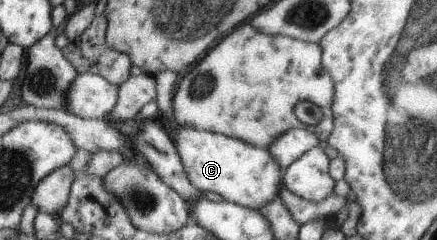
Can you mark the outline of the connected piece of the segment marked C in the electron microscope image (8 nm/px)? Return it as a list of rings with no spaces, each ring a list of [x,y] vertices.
[[[179,126],[175,132],[172,132],[170,138],[175,144],[175,149],[181,158],[181,163],[185,168],[189,181],[202,194],[214,192],[223,197],[224,200],[227,200],[227,202],[258,211],[263,206],[271,204],[271,200],[275,200],[283,192],[283,170],[267,148],[258,148],[243,140],[231,138],[223,134],[183,128],[183,126]]]

